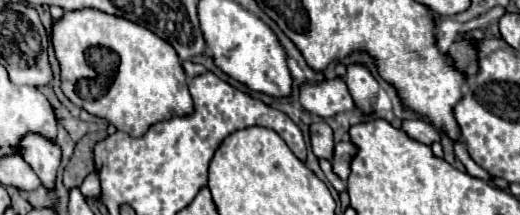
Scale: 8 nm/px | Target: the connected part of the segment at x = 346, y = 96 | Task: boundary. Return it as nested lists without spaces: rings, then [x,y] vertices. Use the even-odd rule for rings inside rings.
[[[328,79],[318,85],[304,85],[300,89],[300,103],[316,117],[332,117],[336,113],[356,109],[348,87],[342,79]]]

